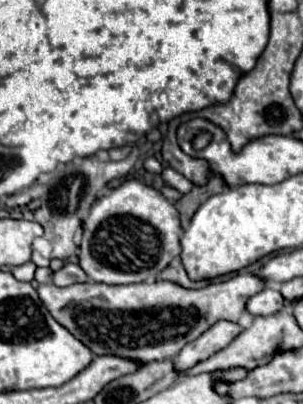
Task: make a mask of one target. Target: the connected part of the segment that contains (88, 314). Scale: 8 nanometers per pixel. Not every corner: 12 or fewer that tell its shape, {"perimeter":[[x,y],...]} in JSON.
{"perimeter":[[254,274],[188,290],[40,284],[94,354],[176,356],[266,288]]}

